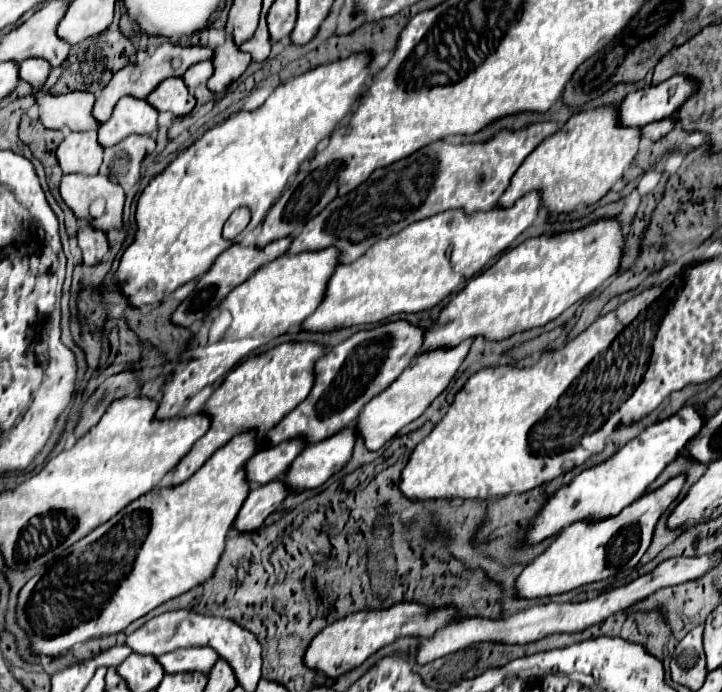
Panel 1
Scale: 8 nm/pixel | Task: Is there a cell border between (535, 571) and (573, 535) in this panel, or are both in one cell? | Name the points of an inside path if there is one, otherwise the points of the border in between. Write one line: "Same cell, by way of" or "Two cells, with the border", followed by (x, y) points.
Same cell, by way of (558, 557)

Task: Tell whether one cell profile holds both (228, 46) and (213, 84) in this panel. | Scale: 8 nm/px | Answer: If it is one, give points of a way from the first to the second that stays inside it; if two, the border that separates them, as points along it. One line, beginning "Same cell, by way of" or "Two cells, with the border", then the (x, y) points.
Same cell, by way of (222, 65)

